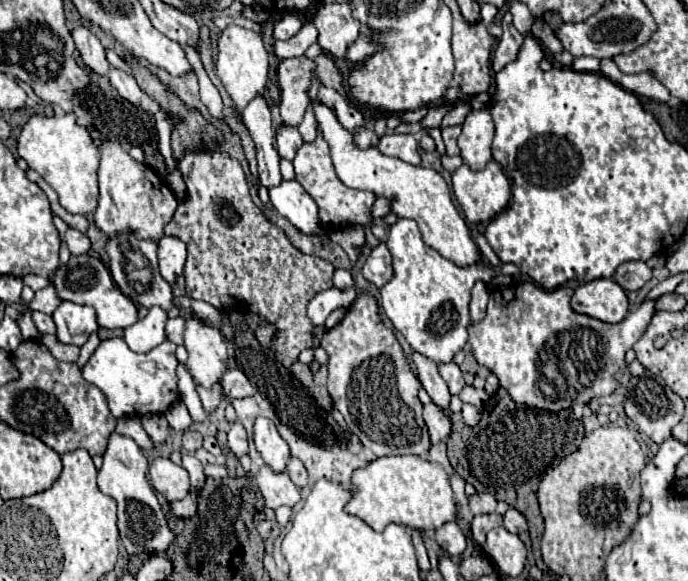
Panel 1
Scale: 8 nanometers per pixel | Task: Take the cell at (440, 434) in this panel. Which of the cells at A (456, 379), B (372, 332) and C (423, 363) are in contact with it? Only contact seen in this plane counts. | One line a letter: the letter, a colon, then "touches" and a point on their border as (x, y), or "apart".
A: apart
B: touches (425, 426)
C: touches (440, 408)

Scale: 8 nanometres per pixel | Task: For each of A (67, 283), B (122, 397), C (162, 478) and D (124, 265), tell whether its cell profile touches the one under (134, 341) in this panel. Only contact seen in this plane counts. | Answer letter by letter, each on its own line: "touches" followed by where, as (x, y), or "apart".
A: touches (130, 325)
B: touches (140, 352)
C: apart
D: touches (158, 306)

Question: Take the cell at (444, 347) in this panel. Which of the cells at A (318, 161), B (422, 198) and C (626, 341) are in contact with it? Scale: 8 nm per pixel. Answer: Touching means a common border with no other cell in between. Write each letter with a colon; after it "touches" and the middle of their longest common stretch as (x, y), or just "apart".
A: touches (387, 235)
B: touches (436, 249)
C: touches (467, 331)

